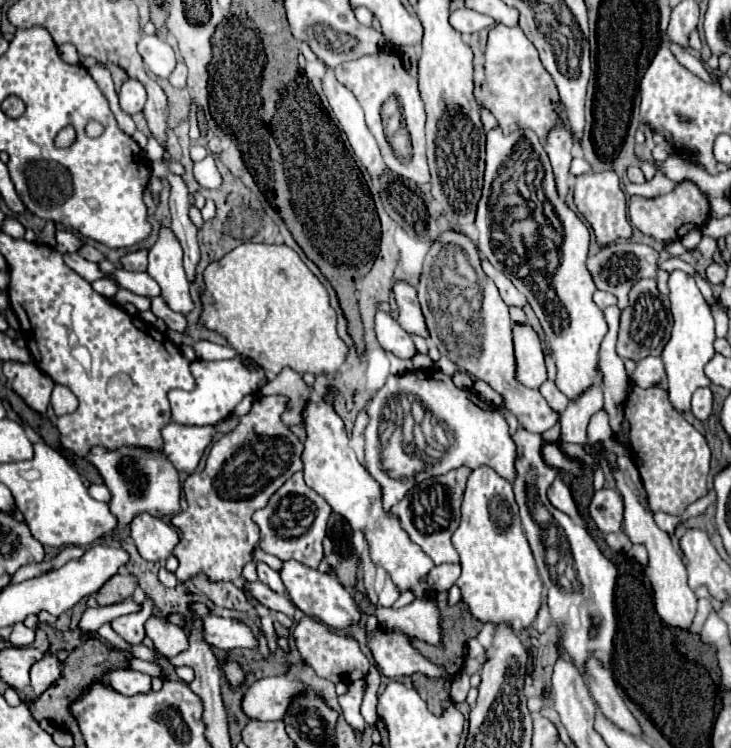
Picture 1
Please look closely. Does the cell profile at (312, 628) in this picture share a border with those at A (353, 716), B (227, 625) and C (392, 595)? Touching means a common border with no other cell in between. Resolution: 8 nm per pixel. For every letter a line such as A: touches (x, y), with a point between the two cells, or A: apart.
A: touches (355, 680)
B: apart
C: apart

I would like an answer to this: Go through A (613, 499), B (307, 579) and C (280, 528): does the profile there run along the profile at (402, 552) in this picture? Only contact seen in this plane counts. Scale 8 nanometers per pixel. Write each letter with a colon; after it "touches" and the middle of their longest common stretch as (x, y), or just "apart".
A: apart
B: apart
C: touches (316, 491)

